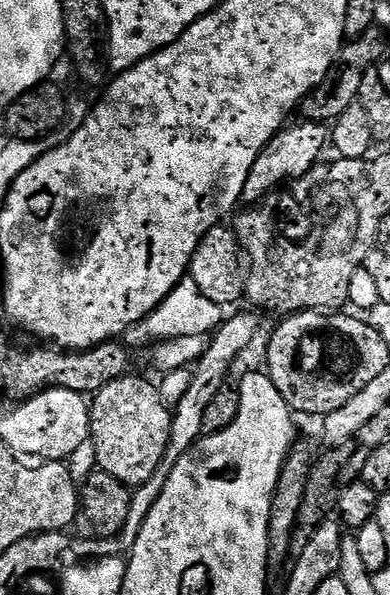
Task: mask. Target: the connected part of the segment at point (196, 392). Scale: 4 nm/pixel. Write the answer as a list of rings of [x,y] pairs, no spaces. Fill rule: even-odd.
[[[233,315],[230,319],[228,316],[221,326],[208,336],[207,349],[201,360],[192,368],[187,393],[184,393],[183,399],[172,408],[173,420],[171,421],[171,437],[167,445],[167,453],[163,457],[163,461],[159,461],[159,469],[155,469],[153,476],[144,485],[133,491],[133,504],[131,513],[127,513],[127,525],[123,525],[123,529],[114,539],[88,537],[89,539],[79,540],[73,547],[75,554],[89,555],[85,557],[121,557],[132,552],[135,541],[143,529],[143,521],[147,521],[147,513],[151,513],[155,501],[159,501],[159,493],[163,493],[163,485],[167,485],[167,477],[171,477],[171,469],[175,469],[178,461],[184,455],[190,454],[194,450],[195,444],[202,438],[203,413],[207,413],[207,405],[211,405],[211,397],[215,397],[215,393],[219,393],[227,386],[225,374],[232,369],[233,362],[252,345],[256,335],[257,319],[255,316]]]

